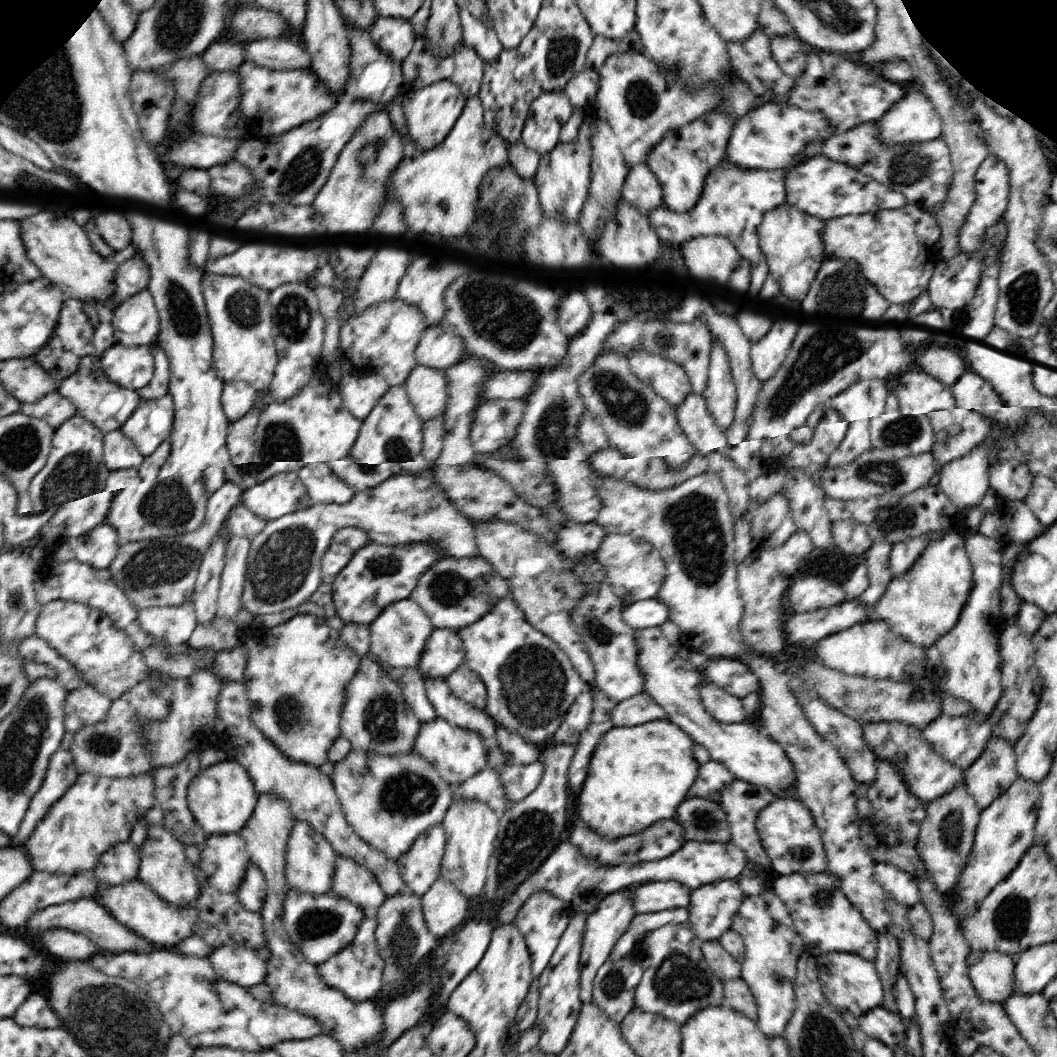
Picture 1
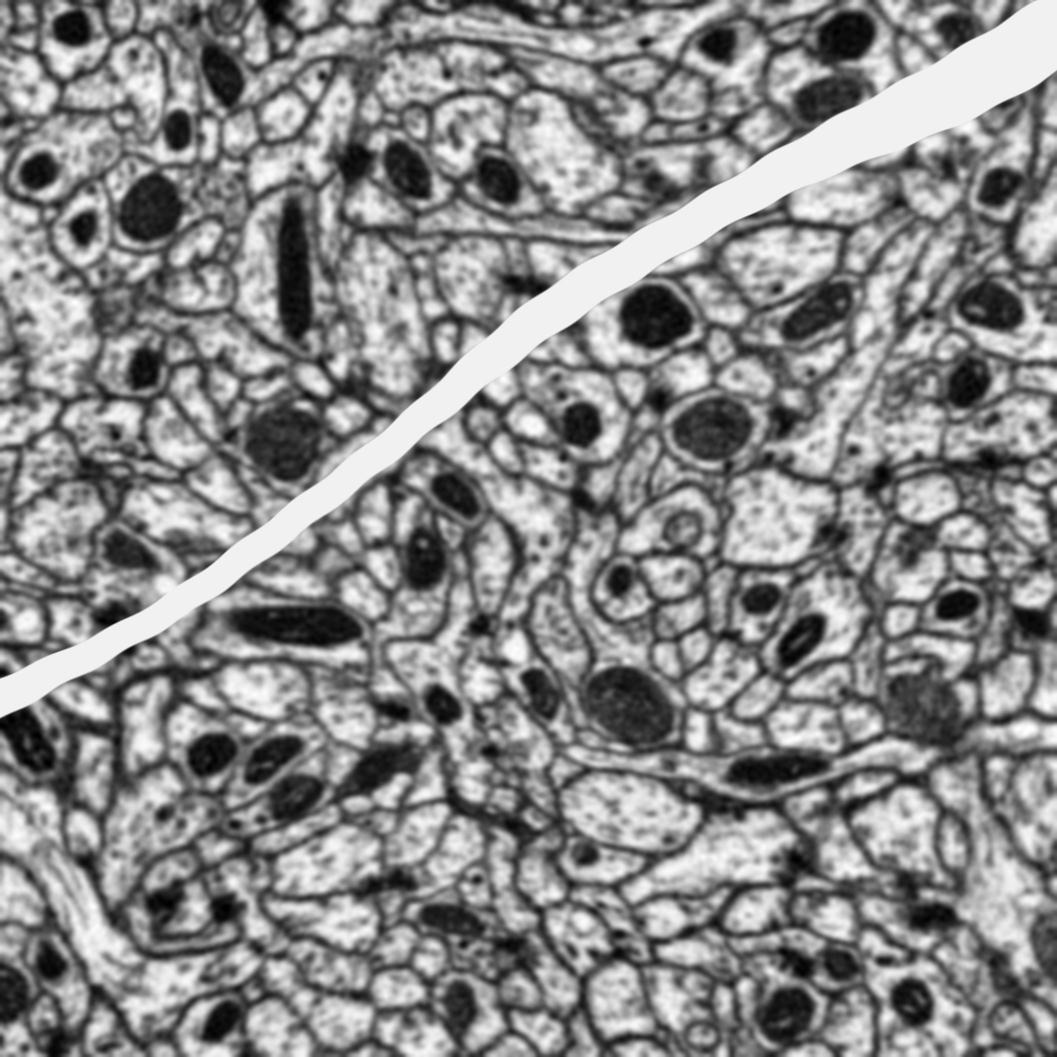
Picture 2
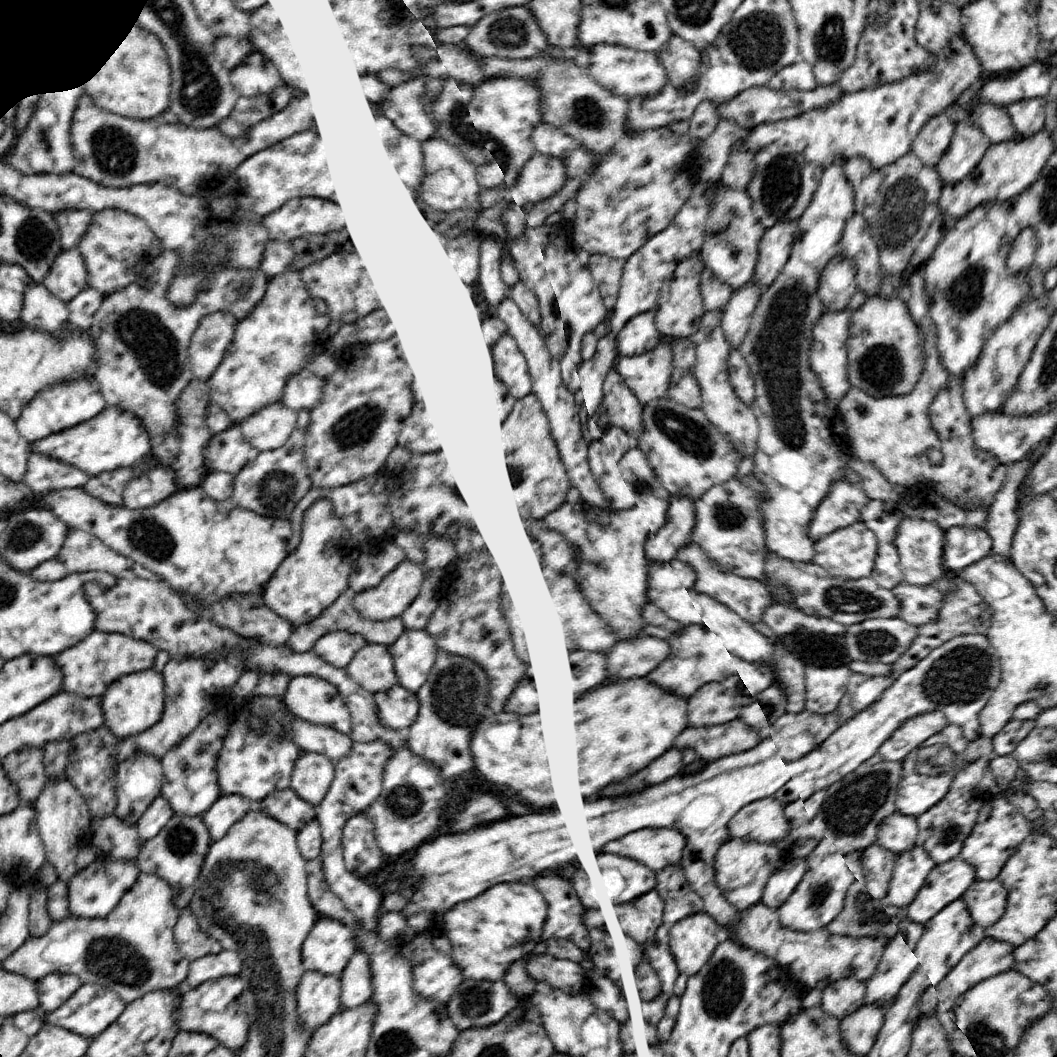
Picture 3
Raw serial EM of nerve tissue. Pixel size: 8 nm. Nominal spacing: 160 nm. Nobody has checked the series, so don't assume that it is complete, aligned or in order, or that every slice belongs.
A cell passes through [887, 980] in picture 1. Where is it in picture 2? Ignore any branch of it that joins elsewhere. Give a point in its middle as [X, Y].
[545, 1032]

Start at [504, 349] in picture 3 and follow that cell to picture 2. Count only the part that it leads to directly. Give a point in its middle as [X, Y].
[503, 448]

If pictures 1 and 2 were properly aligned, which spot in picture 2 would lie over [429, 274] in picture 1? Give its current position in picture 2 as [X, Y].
[401, 271]

